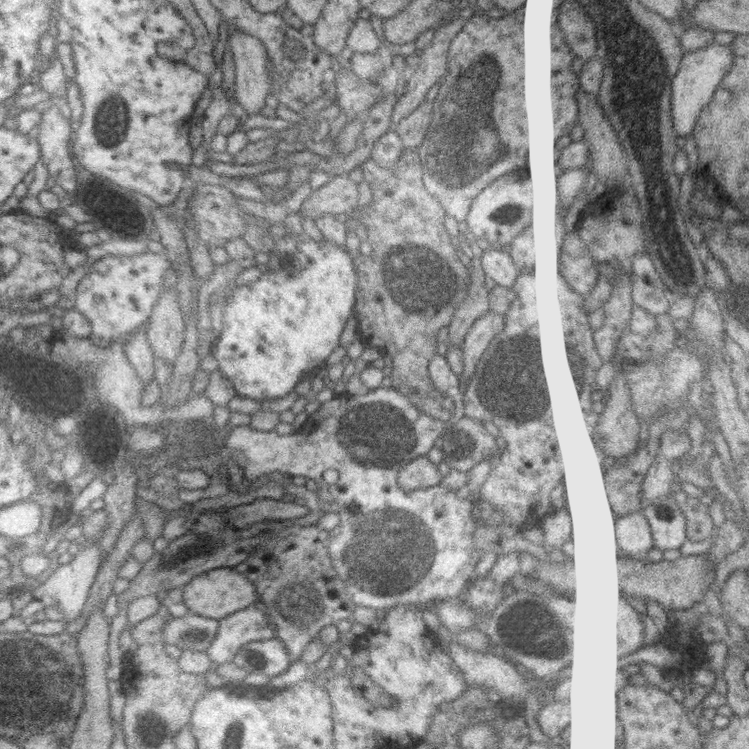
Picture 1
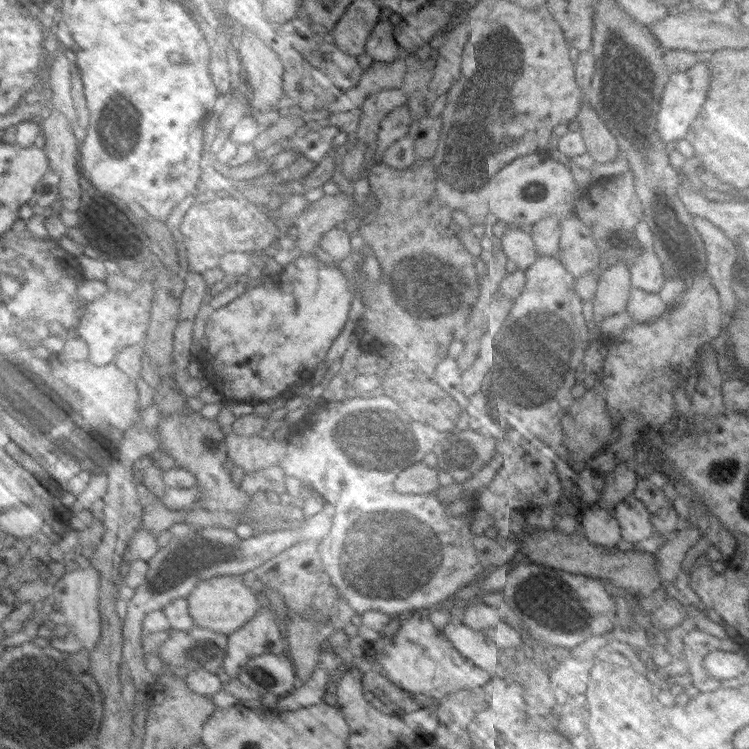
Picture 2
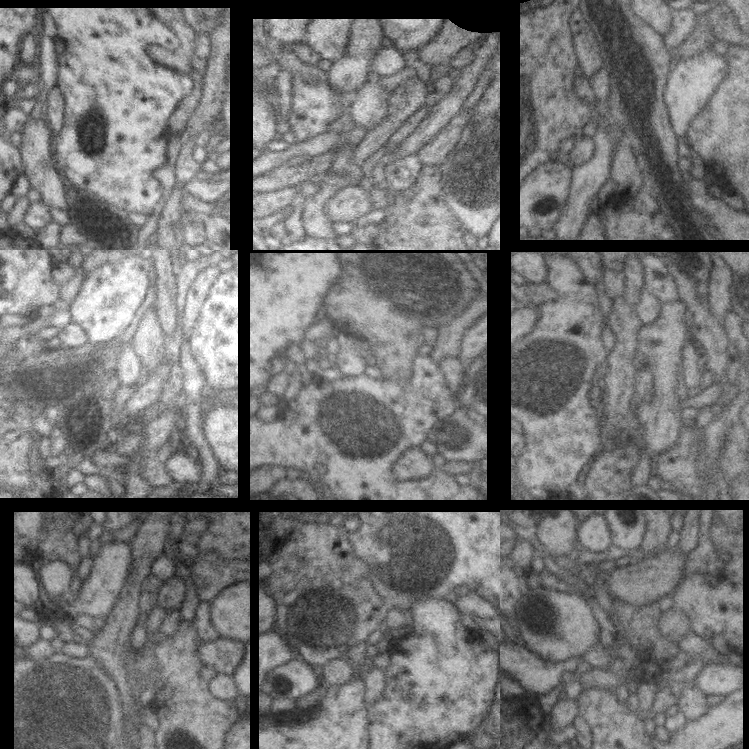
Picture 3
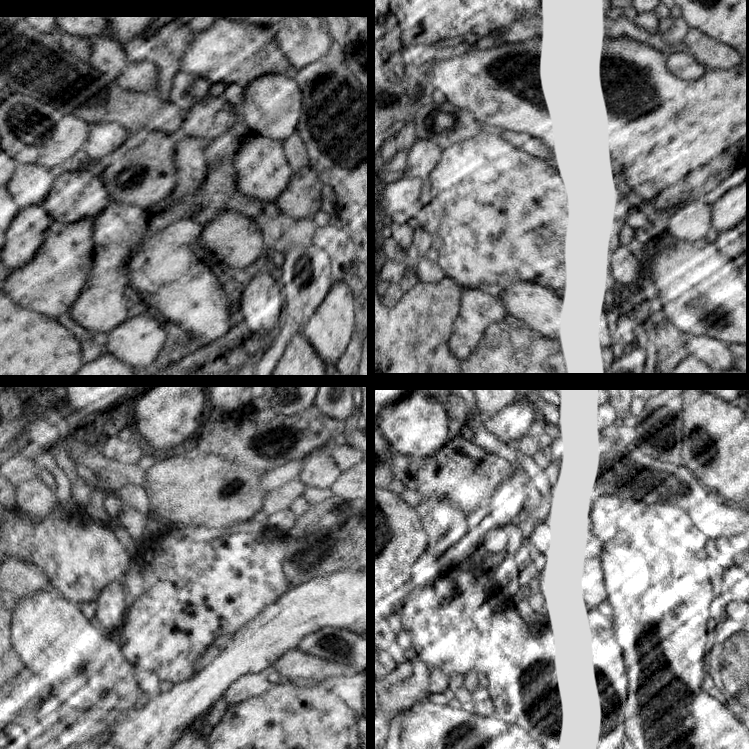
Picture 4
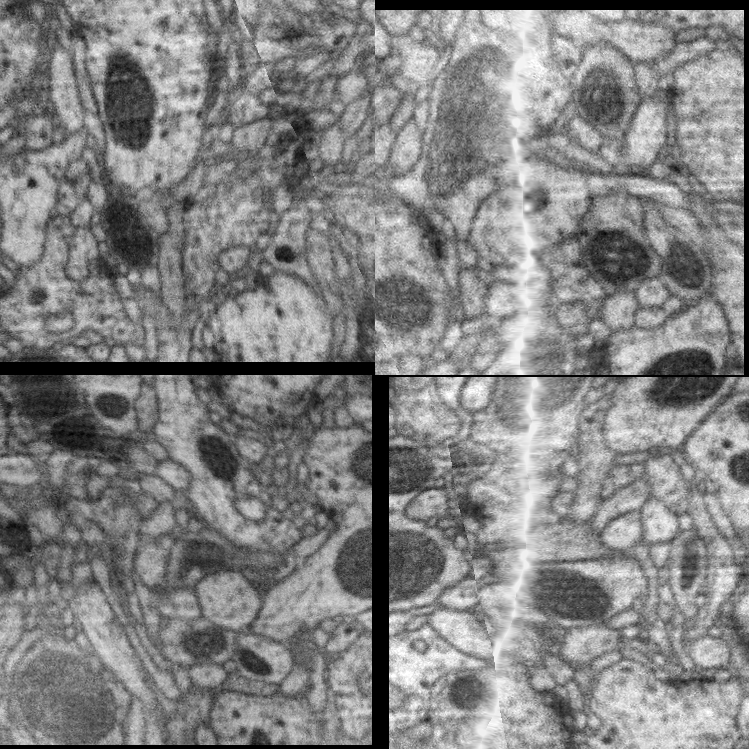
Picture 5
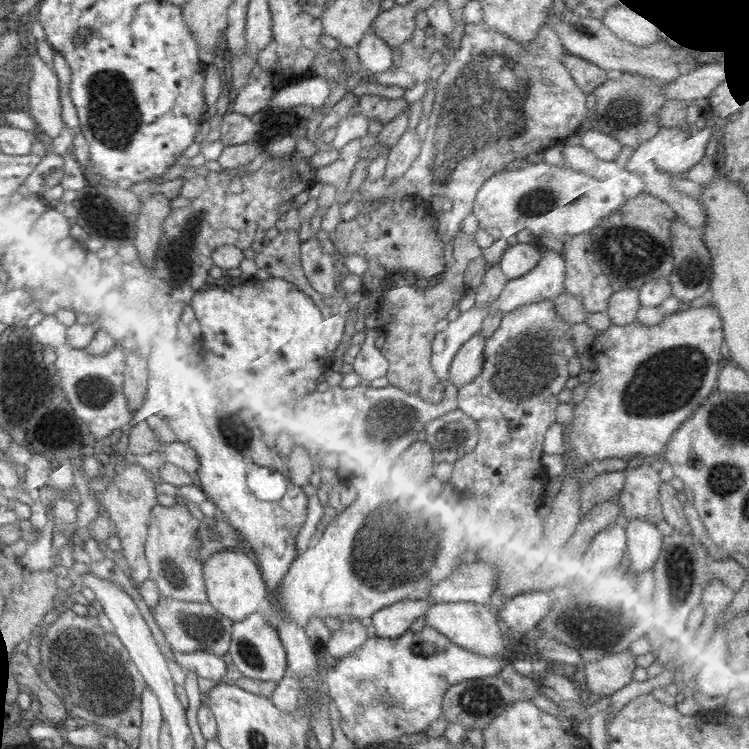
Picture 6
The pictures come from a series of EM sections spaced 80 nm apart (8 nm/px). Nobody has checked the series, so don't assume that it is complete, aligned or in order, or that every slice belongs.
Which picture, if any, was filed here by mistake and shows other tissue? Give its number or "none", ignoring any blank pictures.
4

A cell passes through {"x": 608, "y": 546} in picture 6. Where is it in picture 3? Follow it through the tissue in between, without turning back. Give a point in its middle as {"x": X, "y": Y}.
{"x": 593, "y": 532}

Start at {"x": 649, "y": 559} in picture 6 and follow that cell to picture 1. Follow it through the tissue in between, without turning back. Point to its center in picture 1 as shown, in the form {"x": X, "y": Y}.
{"x": 667, "y": 522}

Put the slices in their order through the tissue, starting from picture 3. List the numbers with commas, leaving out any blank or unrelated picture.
3, 1, 2, 5, 6

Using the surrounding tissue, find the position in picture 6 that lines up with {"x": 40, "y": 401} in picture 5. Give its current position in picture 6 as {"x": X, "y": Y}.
{"x": 19, "y": 387}

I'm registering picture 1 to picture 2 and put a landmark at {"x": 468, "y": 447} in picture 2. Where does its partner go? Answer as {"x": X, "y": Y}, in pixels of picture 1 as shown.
{"x": 465, "y": 439}

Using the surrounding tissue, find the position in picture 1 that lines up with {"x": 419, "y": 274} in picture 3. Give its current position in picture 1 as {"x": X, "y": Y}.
{"x": 426, "y": 275}

